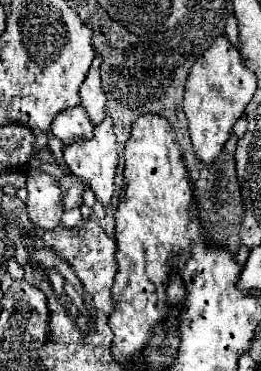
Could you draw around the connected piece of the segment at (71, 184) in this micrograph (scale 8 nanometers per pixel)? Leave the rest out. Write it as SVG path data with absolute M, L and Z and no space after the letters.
M67 175L63 179L59 179L59 185L63 189L63 205L65 209L71 209L71 207L79 207L83 201L81 201L81 195L87 187L87 183L83 183L81 179L75 179L73 175Z

